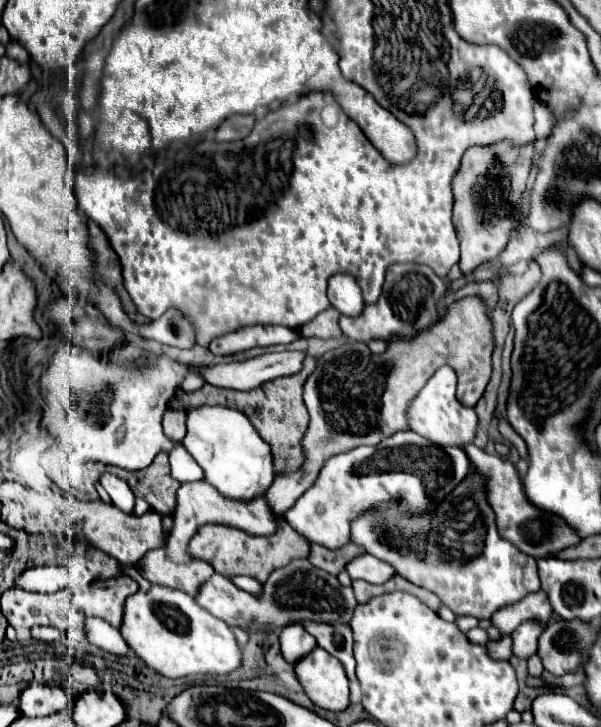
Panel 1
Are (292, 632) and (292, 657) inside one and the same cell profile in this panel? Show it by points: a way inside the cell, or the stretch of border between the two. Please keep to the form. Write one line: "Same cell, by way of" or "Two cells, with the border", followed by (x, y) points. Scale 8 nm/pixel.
Same cell, by way of (292, 645)

